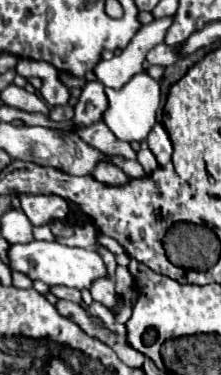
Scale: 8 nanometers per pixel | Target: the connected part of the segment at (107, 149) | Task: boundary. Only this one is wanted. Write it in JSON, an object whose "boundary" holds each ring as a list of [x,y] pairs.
{"boundary":[[[98,121],[96,125],[84,127],[76,131],[82,141],[86,141],[88,145],[92,145],[94,149],[106,153],[106,155],[118,155],[118,157],[126,157],[126,159],[134,159],[136,151],[130,147],[130,143],[118,141],[114,137],[114,133],[110,133],[110,129],[106,129],[104,121]]]}

